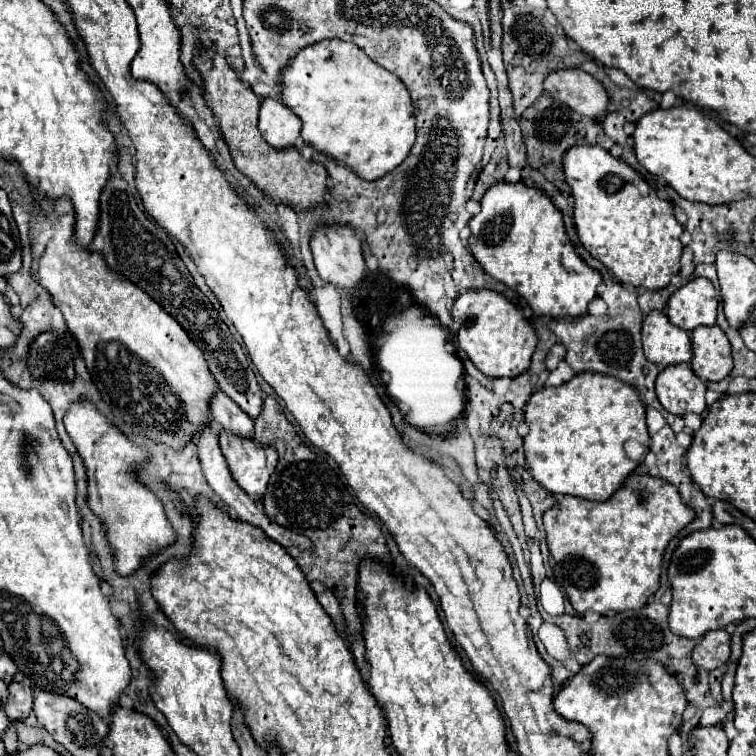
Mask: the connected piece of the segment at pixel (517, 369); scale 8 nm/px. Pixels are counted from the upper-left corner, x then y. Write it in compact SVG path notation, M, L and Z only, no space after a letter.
M467 290L465 294L455 298L451 318L455 324L459 324L457 326L459 348L485 376L515 378L517 374L527 370L531 354L537 344L537 336L531 324L505 296L493 290Z

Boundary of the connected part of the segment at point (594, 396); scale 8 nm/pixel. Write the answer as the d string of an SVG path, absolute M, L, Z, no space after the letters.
M595 372L575 374L557 388L541 388L531 394L525 422L529 432L523 442L531 476L551 494L571 494L595 502L607 500L639 466L625 454L625 440L637 440L643 446L649 442L645 406L635 388Z

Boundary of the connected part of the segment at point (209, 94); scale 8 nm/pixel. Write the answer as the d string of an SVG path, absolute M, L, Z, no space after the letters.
M207 48L207 52L199 52L195 66L203 76L205 100L217 118L221 134L239 172L243 172L271 200L283 202L293 210L309 210L325 204L329 198L329 174L325 166L313 160L305 160L297 148L273 148L265 142L257 126L259 98L249 86L243 86L227 60L217 54L215 48Z

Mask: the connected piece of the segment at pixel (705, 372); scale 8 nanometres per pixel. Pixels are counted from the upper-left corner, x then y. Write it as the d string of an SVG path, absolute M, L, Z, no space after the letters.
M717 324L699 326L697 330L693 330L691 348L693 358L689 366L701 380L719 382L731 372L733 368L731 346L725 332Z

